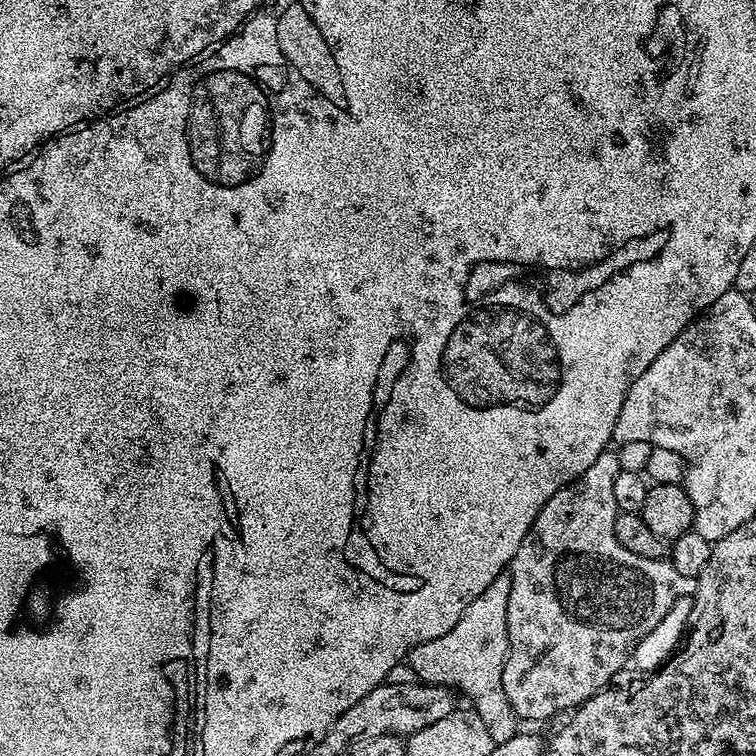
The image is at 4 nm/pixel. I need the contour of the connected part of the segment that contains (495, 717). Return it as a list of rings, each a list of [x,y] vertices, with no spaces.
[[[508,572],[498,574],[466,610],[462,610],[462,618],[454,622],[453,628],[446,630],[442,638],[434,638],[425,644],[415,644],[406,657],[406,663],[412,668],[417,681],[422,684],[438,684],[442,688],[451,688],[457,693],[469,696],[471,707],[486,722],[486,730],[490,730],[493,744],[510,742],[518,730],[516,711],[510,706],[510,698],[506,698],[506,690],[502,690],[502,670],[508,657],[508,627],[506,626],[506,605],[510,603],[510,578]]]

